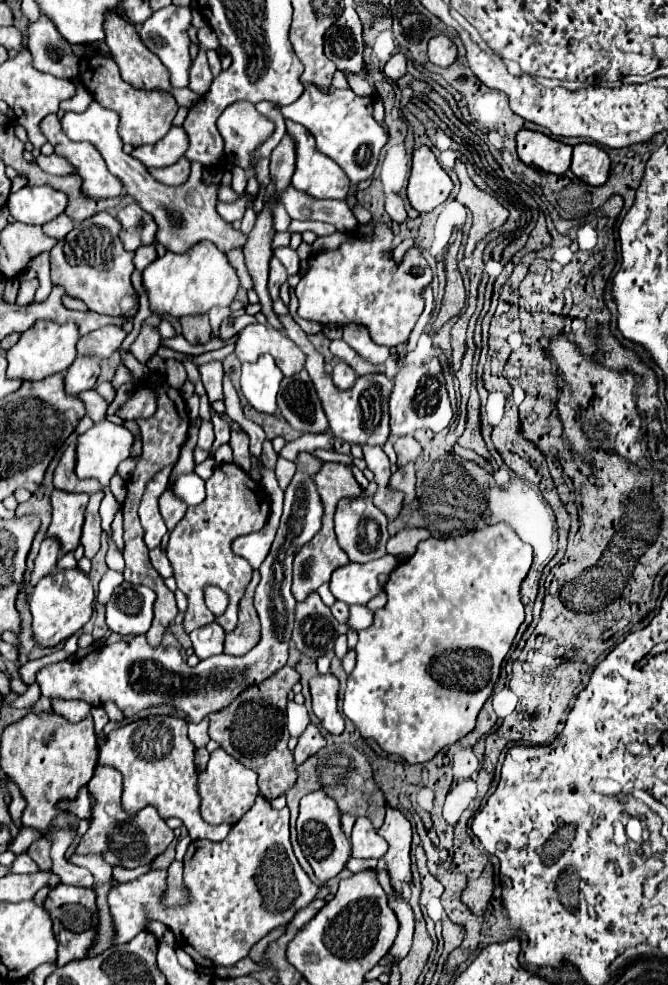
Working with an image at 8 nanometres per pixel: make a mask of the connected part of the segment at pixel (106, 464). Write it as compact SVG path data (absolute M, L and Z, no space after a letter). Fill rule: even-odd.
M103 420L99 424L93 424L85 434L81 434L77 438L77 448L75 448L75 474L79 478L95 478L95 480L99 480L99 484L103 488L105 496L101 502L99 513L101 516L101 527L108 534L109 538L109 549L105 559L110 569L121 573L124 571L124 559L112 540L111 530L111 523L115 517L115 512L120 508L120 504L110 492L109 482L113 478L119 462L129 458L131 444L133 444L131 430L127 430L125 426L117 426L117 424L109 422L109 420Z

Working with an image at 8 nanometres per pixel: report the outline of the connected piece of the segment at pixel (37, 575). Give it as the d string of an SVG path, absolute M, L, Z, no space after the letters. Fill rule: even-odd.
M43 540L39 554L35 558L35 568L31 572L31 582L25 588L25 596L29 598L33 586L43 578L49 576L53 572L57 572L57 558L59 558L59 544L55 544L55 540Z

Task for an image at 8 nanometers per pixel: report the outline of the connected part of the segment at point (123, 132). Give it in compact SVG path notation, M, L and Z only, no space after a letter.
M93 52L85 58L81 58L79 80L101 106L111 108L119 114L119 136L121 136L123 144L131 144L131 146L153 144L153 142L159 142L171 130L171 122L179 108L175 98L167 92L135 90L131 84L127 84L119 76L117 64L111 58L105 58L101 52Z

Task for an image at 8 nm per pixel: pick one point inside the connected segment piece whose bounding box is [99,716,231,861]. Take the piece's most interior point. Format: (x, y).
(154, 754)

